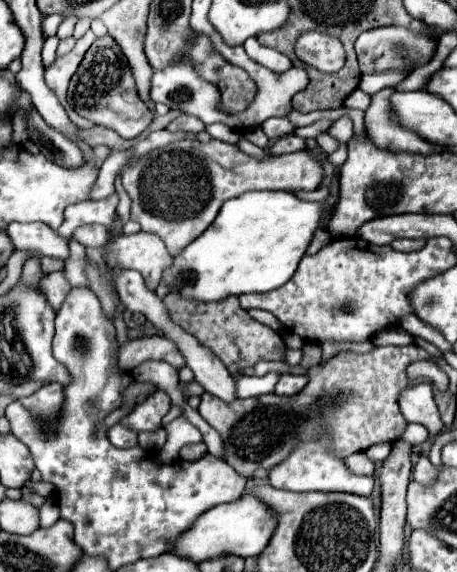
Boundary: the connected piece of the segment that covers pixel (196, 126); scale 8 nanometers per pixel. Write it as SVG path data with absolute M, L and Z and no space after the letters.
M180 115L166 129L168 131L196 131L196 133L200 133L200 131L204 131L204 127L206 125L200 119L192 117L192 115Z

